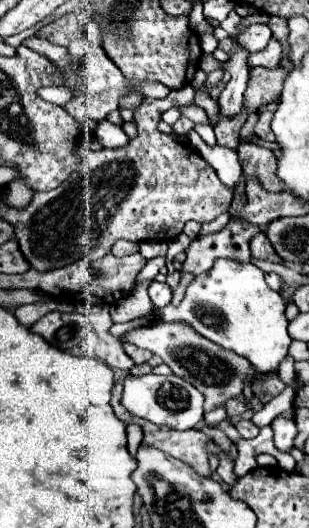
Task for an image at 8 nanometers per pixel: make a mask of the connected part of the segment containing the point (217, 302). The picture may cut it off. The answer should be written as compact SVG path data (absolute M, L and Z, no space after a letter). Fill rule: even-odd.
M218 258L208 274L196 276L178 306L164 306L160 310L152 310L147 317L137 318L126 323L114 323L110 333L121 338L124 332L154 321L184 322L190 324L198 334L208 340L228 348L244 358L260 372L278 370L280 362L288 356L288 346L292 338L288 336L288 320L284 314L284 298L274 292L266 280L264 272L250 262L236 262L230 258ZM212 310L212 314L208 314Z

